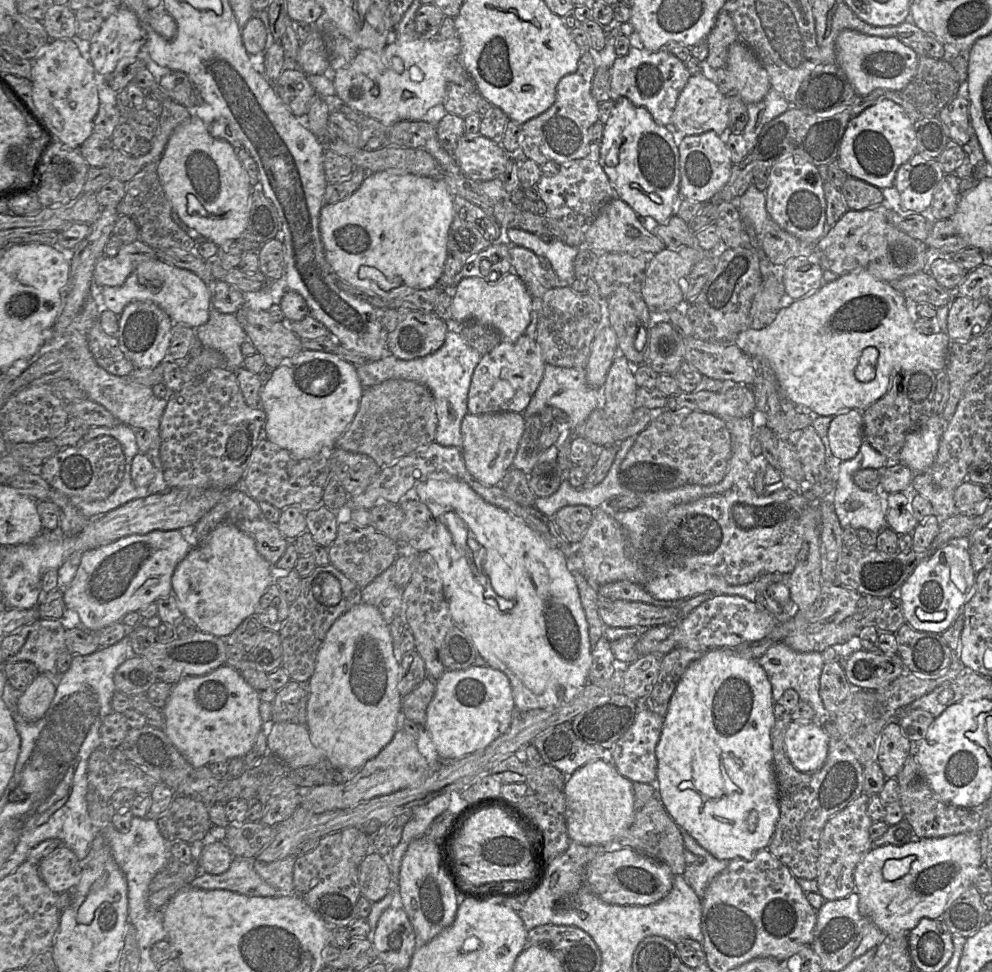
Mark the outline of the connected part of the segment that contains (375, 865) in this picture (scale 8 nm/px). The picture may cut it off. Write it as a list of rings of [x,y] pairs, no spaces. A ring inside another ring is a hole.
[[[370,850],[358,867],[358,883],[361,895],[370,902],[383,899],[390,884],[390,869],[386,860]]]

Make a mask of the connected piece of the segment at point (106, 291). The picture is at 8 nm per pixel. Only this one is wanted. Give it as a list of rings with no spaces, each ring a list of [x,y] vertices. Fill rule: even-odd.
[[[160,259],[140,263],[123,285],[104,286],[102,294],[106,309],[118,316],[131,302],[151,302],[164,310],[174,323],[194,329],[207,323],[212,309],[210,289],[203,279],[189,270],[169,265]]]

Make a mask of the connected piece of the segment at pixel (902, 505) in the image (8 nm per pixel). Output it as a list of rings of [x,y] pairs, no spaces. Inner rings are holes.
[[[908,492],[891,493],[887,499],[886,521],[898,535],[912,533],[919,521],[914,517],[911,494]]]

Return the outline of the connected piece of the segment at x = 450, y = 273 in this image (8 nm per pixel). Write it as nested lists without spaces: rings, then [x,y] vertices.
[[[455,195],[453,198],[453,208],[454,217],[448,231],[446,246],[447,258],[443,273],[437,282],[437,285],[443,288],[452,287],[455,276],[466,262],[479,252],[498,242],[508,242],[508,229],[503,229],[493,217],[488,215],[477,205],[459,195]]]

